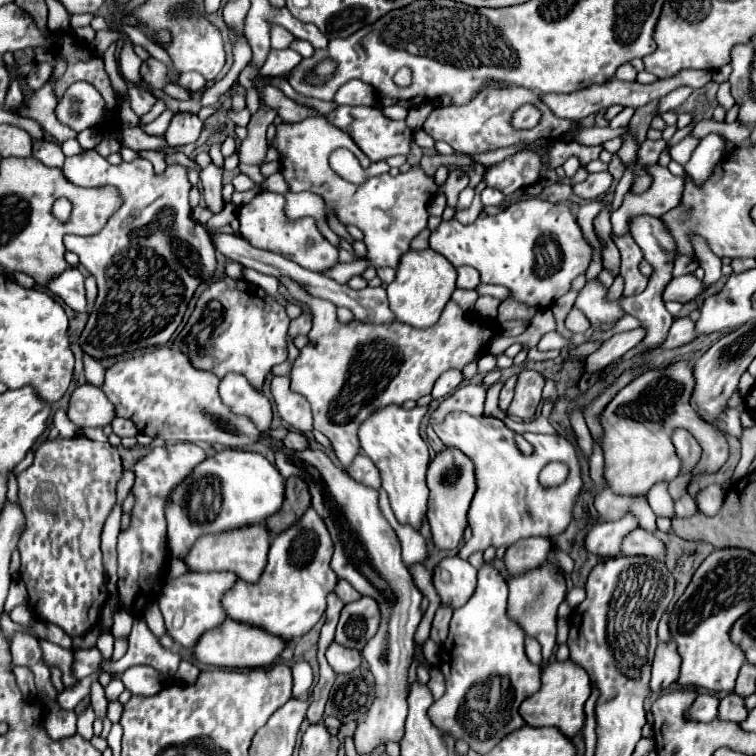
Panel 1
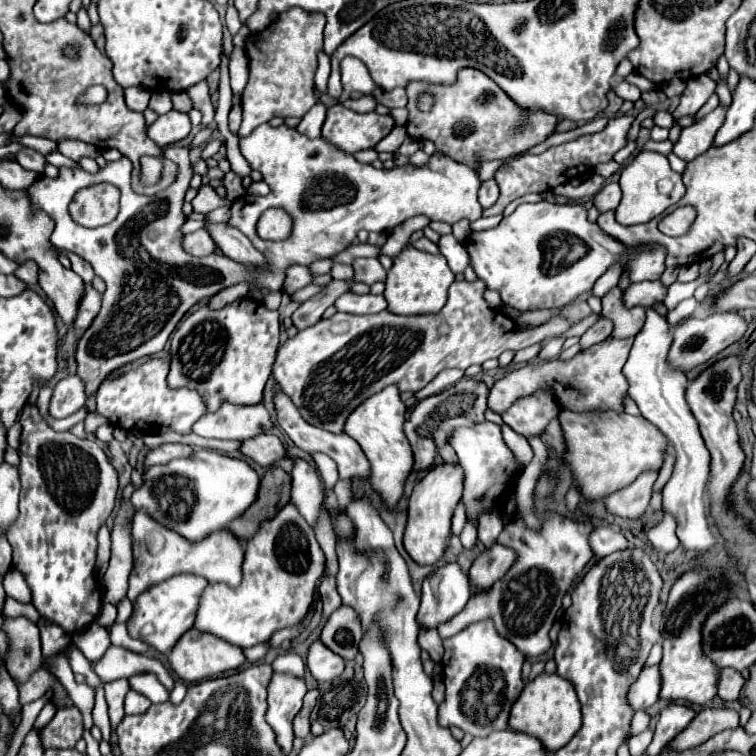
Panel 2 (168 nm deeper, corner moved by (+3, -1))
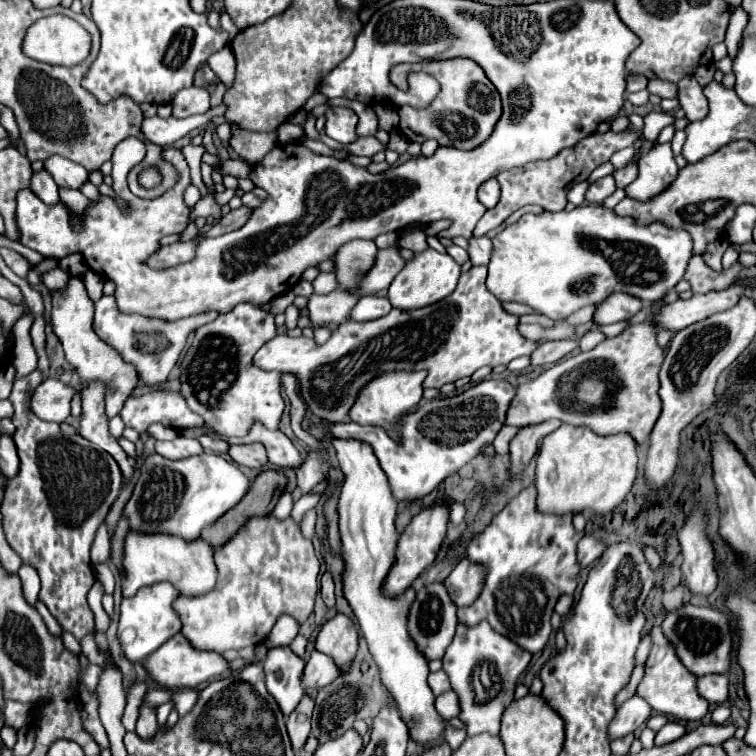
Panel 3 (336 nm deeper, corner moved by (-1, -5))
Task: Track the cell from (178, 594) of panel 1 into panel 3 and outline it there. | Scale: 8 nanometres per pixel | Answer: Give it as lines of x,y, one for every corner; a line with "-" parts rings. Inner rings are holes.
156,583
140,589
130,599
122,599
118,635
124,653
132,663
144,661
148,655
152,655
152,651
156,651
156,647
160,647
160,643
166,643
172,635
180,633
180,617
172,607
176,597
180,597
180,591
176,591
172,583

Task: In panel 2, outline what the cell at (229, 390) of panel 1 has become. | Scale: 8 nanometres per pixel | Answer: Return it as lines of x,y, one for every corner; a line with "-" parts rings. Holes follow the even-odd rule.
224,403
220,411
198,419
192,425
192,433
200,437
244,441
260,433
270,433
272,427
274,423
264,405
236,407
232,403

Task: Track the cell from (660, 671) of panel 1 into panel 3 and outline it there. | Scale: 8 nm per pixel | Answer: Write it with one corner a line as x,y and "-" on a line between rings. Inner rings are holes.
638,695
630,697
626,703
622,703
618,707
616,717
612,719
612,723
608,727
610,739
636,731
642,723
648,721
650,715
652,715
652,707
648,707
648,703
644,703
644,699
640,699

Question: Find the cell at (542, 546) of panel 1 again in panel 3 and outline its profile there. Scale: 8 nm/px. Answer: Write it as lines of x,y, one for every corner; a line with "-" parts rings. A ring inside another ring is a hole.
462,559
458,567
450,573
450,577
444,581
444,585
448,587
448,593
452,595
454,603
458,607
466,607
468,603
474,603
478,599
480,589
484,587
484,567

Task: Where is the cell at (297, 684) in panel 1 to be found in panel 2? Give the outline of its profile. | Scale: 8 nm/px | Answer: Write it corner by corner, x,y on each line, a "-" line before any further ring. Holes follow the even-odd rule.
288,651
282,653
280,657
276,657
272,667
274,667
274,671
288,671
290,675
304,677
304,661
296,653
288,653

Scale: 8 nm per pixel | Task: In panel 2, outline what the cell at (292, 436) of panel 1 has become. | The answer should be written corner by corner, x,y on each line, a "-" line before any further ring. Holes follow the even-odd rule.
256,435
252,439
246,439
242,441
240,451
262,467
270,467
274,461
286,455
282,441
276,435

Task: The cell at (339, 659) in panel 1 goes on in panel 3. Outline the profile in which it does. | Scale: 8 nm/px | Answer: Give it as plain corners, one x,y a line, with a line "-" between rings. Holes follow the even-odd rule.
312,651
310,659
306,663
306,669
304,669
304,677
302,677
304,687
320,689
338,677
340,677
340,669
336,667
336,663
332,663
332,659
328,659
328,655
324,655
320,651

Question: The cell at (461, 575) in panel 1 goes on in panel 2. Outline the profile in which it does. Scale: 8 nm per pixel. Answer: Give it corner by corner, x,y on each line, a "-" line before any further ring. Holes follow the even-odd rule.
456,563
440,567
422,583
418,623
424,629
436,629
440,623
446,623
458,611
462,611
470,595
472,591
466,571
462,571

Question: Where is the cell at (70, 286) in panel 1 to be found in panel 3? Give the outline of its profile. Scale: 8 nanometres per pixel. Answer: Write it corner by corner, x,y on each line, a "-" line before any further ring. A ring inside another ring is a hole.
102,295
94,303
94,307
96,307
96,313
94,313
92,329
96,331
96,335
100,339
104,339
104,343
114,347
128,363
132,363
138,369
138,373
146,385
156,385
156,383
166,381
166,377
174,369
174,365
186,345
188,333
220,315
218,311
206,311
200,315
192,315
192,317
168,323
168,321
148,319
142,315
124,315
116,309
114,297
106,297
106,295

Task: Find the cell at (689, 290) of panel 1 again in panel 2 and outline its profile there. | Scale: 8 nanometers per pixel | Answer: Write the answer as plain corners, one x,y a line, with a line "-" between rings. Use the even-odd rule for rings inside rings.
642,281
642,283
632,283
622,291
622,303
626,309
632,307
650,307
654,303
664,301
666,297
666,287
660,287
660,281

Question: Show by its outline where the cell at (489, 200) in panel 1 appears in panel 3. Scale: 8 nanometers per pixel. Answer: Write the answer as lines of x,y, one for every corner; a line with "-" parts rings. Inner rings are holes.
488,179
480,189
478,189
478,199
480,203
484,203
488,209
496,207
498,199
500,199
500,185
496,179

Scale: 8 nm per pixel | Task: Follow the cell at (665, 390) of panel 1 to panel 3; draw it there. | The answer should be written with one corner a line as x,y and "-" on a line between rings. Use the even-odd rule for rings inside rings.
560,425
548,439
544,437
536,463
538,509
542,513
560,515
588,509
608,515
622,503
638,475
638,445
628,433
598,437
586,427

